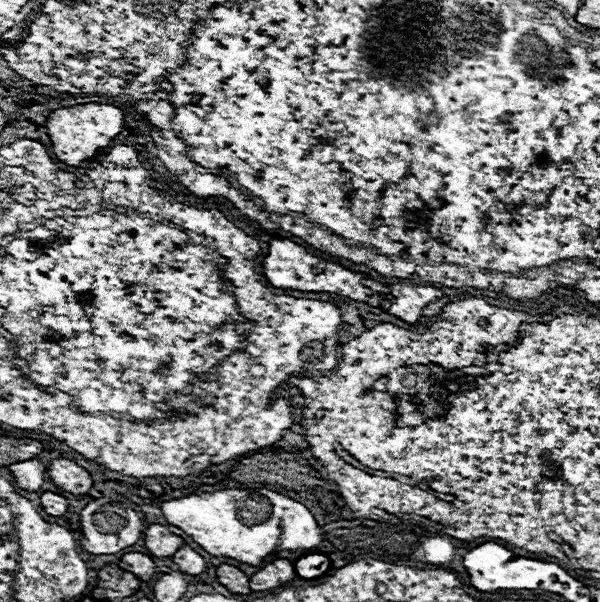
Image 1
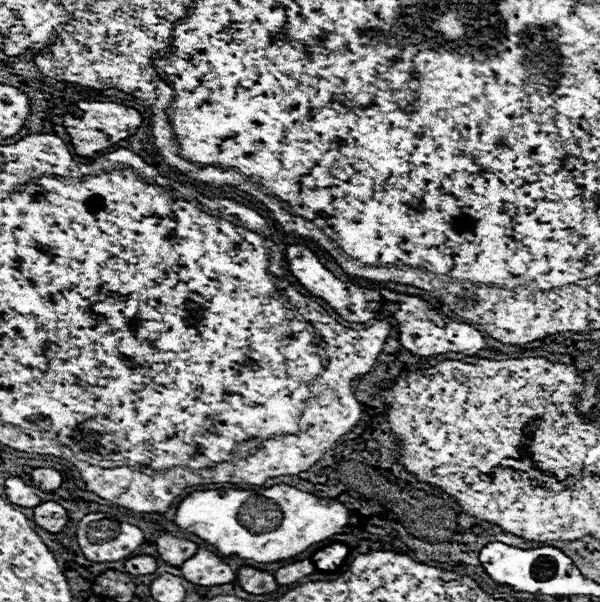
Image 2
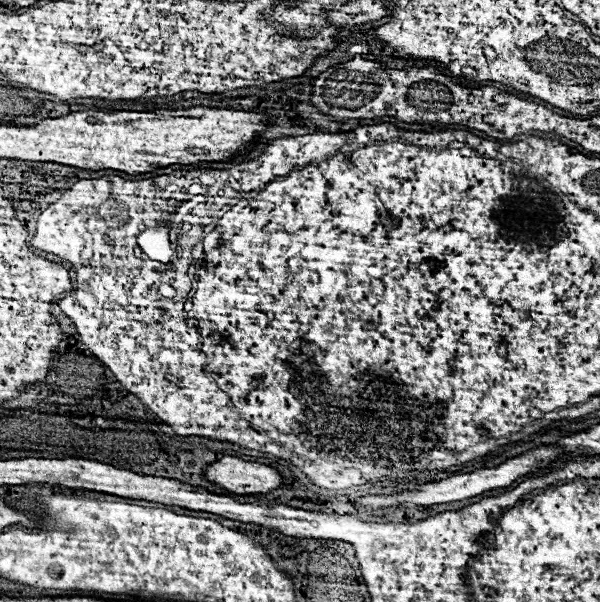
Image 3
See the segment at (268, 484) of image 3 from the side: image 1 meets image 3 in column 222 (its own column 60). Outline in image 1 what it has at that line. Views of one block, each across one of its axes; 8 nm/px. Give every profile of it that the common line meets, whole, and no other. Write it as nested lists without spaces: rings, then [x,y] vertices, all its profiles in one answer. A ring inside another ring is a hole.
[[[66,458],[52,460],[48,466],[48,476],[58,488],[62,488],[74,496],[88,494],[88,490],[92,488],[92,478],[90,478],[88,470],[84,470],[82,466],[78,466],[72,460],[66,460]]]

